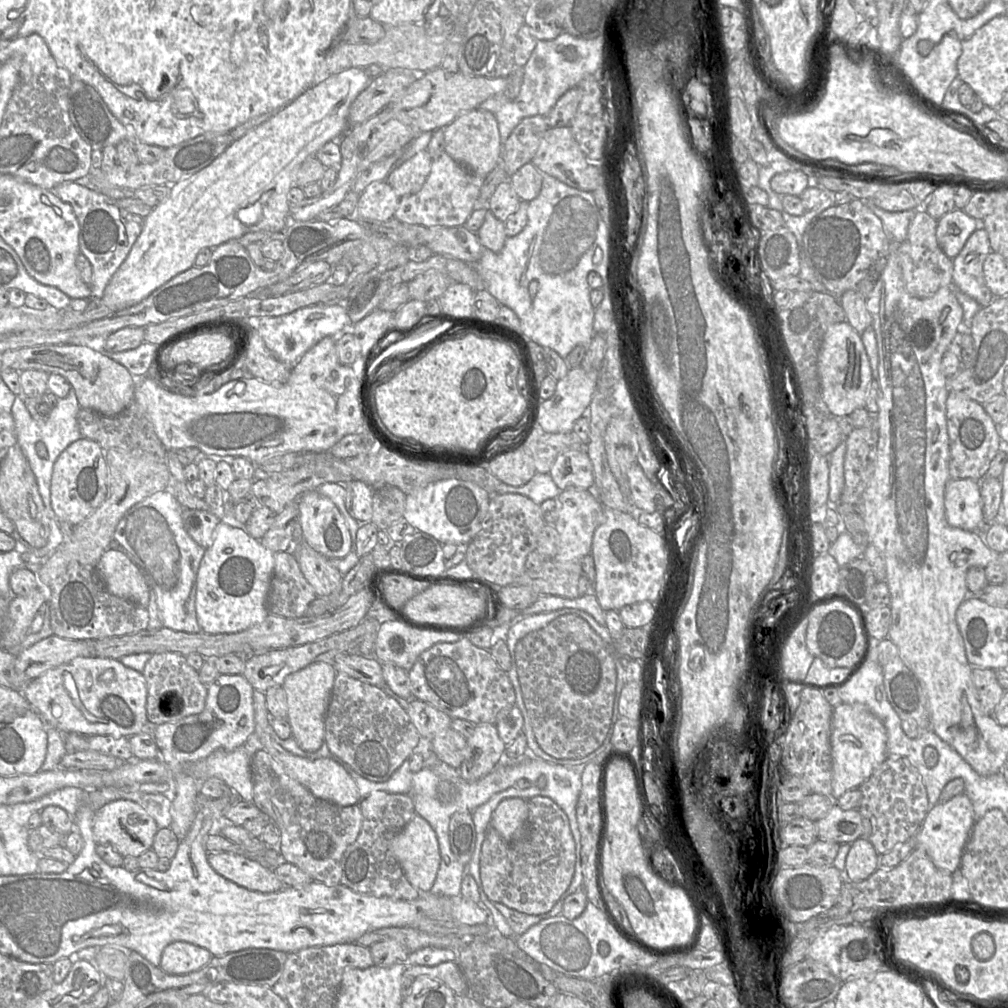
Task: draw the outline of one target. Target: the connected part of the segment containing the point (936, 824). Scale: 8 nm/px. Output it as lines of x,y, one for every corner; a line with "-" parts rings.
965,793
956,795
946,802
931,805
919,830
914,835
916,848
923,848
936,867
953,873
960,867
974,824
973,805

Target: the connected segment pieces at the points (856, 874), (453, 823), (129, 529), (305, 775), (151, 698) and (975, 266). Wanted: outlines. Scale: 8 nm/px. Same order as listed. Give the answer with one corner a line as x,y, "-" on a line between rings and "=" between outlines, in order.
863,837
851,843
846,858
846,876
853,882
867,879
879,868
879,854
872,843
=
456,812
451,816
449,838
454,856
461,864
467,865
476,845
476,828
471,812
=
159,491
132,506
113,534
113,540
124,548
149,586
149,630
164,626
187,633
202,631
196,617
195,600
197,573
206,549
186,532
182,510
171,492
=
254,690
253,706
255,713
255,734
259,737
263,749
283,766
288,776
306,787
315,797
321,800
342,807
359,804
361,797
357,785
350,774
342,766
328,758
309,760
295,756
276,742
277,734
270,725
270,715
266,706
265,693
259,690
=
161,652
152,654
147,661
143,676
147,682
147,718
155,725
175,723
191,715
201,713
206,704
207,686
200,681
198,671
180,653
=
980,224
961,252
952,259
952,286
976,300
982,308
987,307
995,298
987,287
983,274
983,263
990,252
987,231

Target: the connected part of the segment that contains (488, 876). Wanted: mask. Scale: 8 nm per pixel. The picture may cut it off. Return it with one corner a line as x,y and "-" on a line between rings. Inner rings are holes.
535,796
528,800
526,835
521,840
506,841
491,825
482,843
480,877
491,902
502,903
516,911
539,915
550,911
568,889
575,871
576,845
565,812
550,798

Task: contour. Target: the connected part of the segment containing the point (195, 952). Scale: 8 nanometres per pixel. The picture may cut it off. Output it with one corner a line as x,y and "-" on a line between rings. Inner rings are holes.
175,941
163,950
160,967
171,975
185,975
200,970
213,957
205,948
189,942

